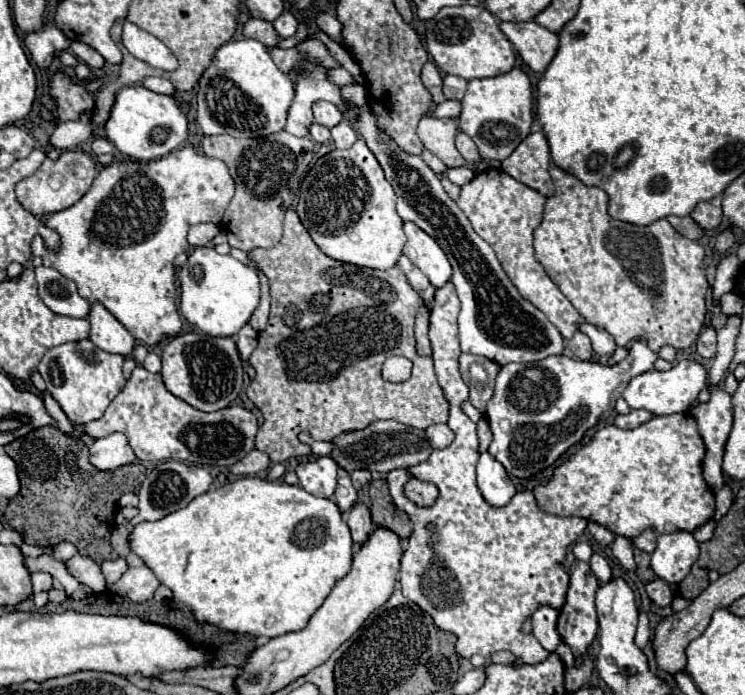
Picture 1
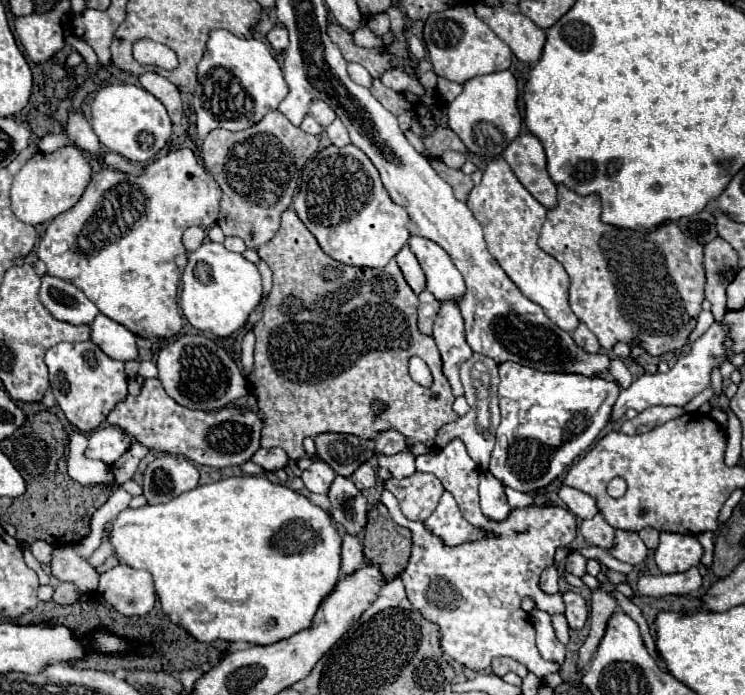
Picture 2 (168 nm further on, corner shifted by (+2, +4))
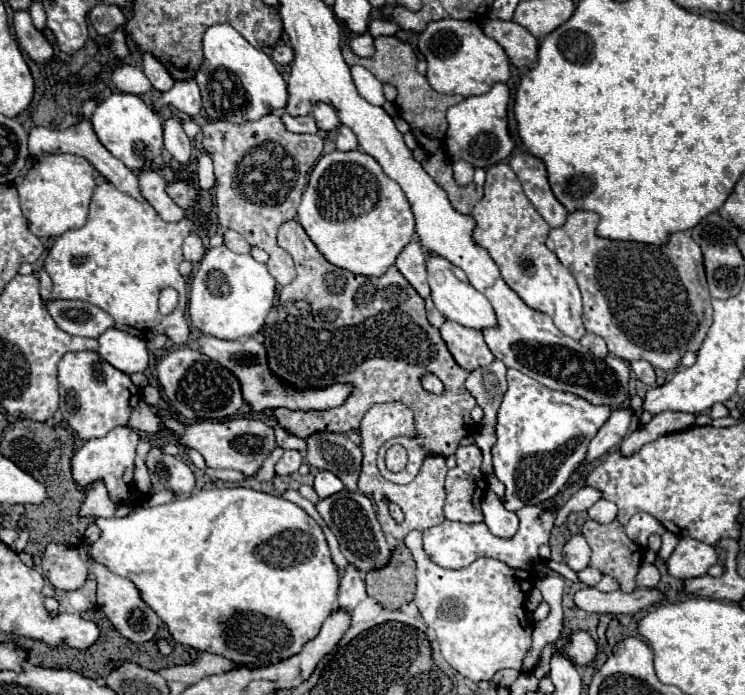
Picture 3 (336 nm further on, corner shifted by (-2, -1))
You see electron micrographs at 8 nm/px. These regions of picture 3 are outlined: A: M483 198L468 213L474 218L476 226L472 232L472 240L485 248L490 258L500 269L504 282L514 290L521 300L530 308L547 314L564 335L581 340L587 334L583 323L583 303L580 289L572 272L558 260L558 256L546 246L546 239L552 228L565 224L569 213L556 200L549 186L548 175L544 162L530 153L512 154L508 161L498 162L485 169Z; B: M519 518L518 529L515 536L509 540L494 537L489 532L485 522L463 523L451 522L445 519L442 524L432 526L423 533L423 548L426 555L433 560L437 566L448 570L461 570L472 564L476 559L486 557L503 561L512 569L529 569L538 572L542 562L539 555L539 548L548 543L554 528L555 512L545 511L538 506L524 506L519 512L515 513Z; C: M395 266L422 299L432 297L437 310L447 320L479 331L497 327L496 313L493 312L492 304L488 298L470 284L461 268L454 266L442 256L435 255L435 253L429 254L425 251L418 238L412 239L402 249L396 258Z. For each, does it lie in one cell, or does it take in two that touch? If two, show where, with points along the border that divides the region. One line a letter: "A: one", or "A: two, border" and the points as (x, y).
A: two, border (508, 161), (508, 165), (515, 174), (523, 193), (535, 211), (551, 228)
B: one
C: two, border (429, 254), (425, 265), (431, 296)

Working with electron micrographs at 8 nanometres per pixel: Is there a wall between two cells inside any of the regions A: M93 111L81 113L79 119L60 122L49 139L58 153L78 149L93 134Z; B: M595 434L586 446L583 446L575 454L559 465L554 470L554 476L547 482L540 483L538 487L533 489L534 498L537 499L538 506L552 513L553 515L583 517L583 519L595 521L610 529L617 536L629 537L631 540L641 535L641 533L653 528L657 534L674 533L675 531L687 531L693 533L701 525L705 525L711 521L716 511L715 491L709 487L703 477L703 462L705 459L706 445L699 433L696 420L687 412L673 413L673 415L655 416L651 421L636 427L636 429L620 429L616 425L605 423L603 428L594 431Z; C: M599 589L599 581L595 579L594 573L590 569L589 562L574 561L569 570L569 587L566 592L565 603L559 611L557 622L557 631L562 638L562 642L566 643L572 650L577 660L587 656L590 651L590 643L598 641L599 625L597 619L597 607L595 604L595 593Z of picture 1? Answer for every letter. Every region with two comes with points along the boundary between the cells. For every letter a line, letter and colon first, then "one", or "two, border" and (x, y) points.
A: one
B: one
C: one

